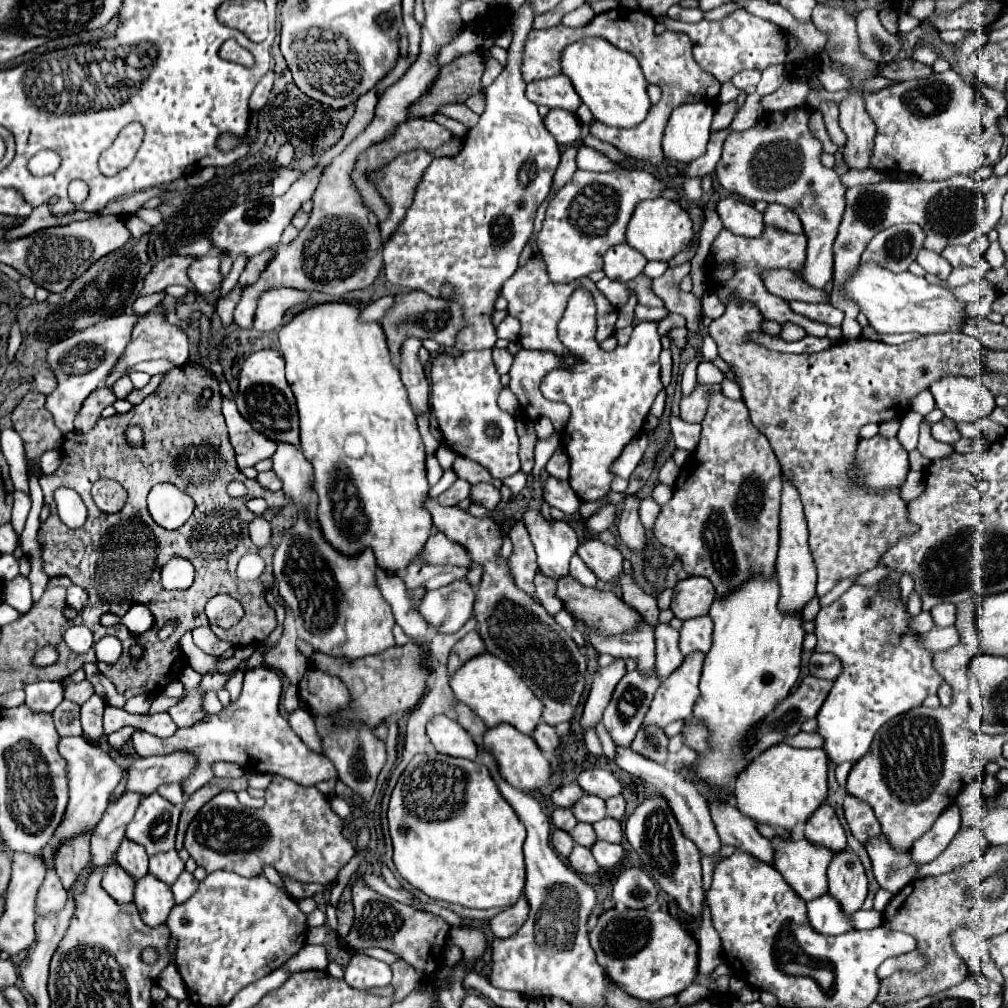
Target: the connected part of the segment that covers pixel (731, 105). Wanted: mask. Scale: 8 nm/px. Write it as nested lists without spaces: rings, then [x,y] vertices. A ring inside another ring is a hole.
[[[741,91],[741,97],[739,97],[739,99],[733,99],[733,101],[725,103],[725,105],[721,105],[721,107],[717,109],[717,113],[715,113],[715,117],[713,117],[711,129],[727,129],[727,127],[731,125],[731,121],[733,121],[733,117],[735,117],[737,109],[739,109],[739,107],[743,105],[743,101],[745,101],[743,95],[747,97],[747,93]]]

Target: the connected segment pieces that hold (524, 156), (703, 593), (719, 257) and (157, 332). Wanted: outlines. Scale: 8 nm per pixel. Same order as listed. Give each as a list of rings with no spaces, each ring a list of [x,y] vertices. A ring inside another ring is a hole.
[[[525,1],[521,9],[513,13],[509,25],[513,31],[513,43],[507,49],[507,65],[503,67],[501,75],[485,89],[487,105],[481,121],[469,129],[463,141],[463,149],[455,157],[435,157],[431,161],[417,187],[413,205],[383,247],[383,273],[391,285],[419,289],[437,299],[443,297],[443,285],[453,285],[453,295],[449,301],[461,305],[465,319],[465,327],[457,333],[455,339],[455,349],[459,353],[491,349],[495,345],[497,333],[491,319],[495,301],[503,289],[503,283],[515,273],[519,265],[519,255],[529,241],[529,235],[533,233],[535,213],[551,191],[551,181],[559,165],[557,141],[553,141],[553,137],[547,133],[537,105],[525,97],[527,83],[521,77],[521,57],[527,35],[531,31],[533,15],[535,11],[529,1]]]
[[[687,577],[687,579],[681,579],[673,587],[671,611],[681,621],[699,617],[699,615],[707,615],[713,599],[715,599],[715,589],[709,579]]]
[[[765,227],[763,233],[759,237],[755,237],[755,239],[737,237],[733,233],[729,233],[727,229],[723,229],[717,235],[717,239],[713,241],[711,251],[709,251],[707,259],[705,259],[707,271],[711,273],[719,265],[731,263],[733,269],[735,269],[735,273],[733,273],[731,279],[727,279],[723,283],[715,283],[713,279],[709,279],[709,285],[713,289],[717,289],[717,295],[719,295],[719,299],[721,299],[723,305],[727,305],[729,299],[737,299],[739,303],[745,301],[745,303],[755,305],[765,319],[773,319],[773,321],[779,321],[779,323],[793,321],[793,323],[805,327],[809,335],[829,337],[833,341],[839,341],[841,339],[841,327],[829,327],[829,325],[823,325],[823,323],[805,323],[803,317],[799,317],[799,315],[795,315],[791,311],[791,307],[789,307],[789,303],[785,299],[769,293],[767,287],[763,285],[761,273],[765,269],[791,269],[791,271],[799,273],[803,269],[803,265],[805,265],[805,249],[807,249],[807,237],[805,235],[793,235],[793,233],[785,233],[781,229],[773,229],[773,227]]]
[[[153,307],[153,311],[149,315],[143,315],[139,317],[135,329],[133,329],[133,341],[129,343],[129,349],[125,351],[125,361],[121,361],[121,365],[113,371],[111,377],[105,379],[105,385],[111,387],[121,375],[125,375],[127,367],[135,365],[135,363],[141,363],[141,361],[153,361],[153,359],[167,359],[171,361],[173,365],[181,367],[189,361],[189,341],[187,341],[187,335],[177,329],[175,325],[169,325],[163,317],[163,307]]]

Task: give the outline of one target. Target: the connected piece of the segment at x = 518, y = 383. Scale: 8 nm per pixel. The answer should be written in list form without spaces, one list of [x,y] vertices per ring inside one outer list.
[[[521,349],[521,351],[515,355],[513,367],[511,367],[511,371],[509,371],[509,375],[511,375],[509,389],[515,393],[521,409],[527,413],[527,417],[529,417],[531,421],[537,421],[537,419],[541,419],[541,417],[549,417],[551,423],[553,423],[553,427],[555,427],[555,431],[563,431],[563,429],[565,429],[565,425],[567,425],[567,421],[569,421],[569,407],[567,407],[565,403],[553,403],[553,401],[545,399],[543,393],[541,393],[541,389],[539,389],[539,385],[541,385],[543,377],[545,377],[549,371],[553,371],[553,369],[557,369],[557,367],[563,365],[561,361],[563,361],[563,359],[561,359],[559,355],[555,355],[555,353],[551,353],[551,351]]]

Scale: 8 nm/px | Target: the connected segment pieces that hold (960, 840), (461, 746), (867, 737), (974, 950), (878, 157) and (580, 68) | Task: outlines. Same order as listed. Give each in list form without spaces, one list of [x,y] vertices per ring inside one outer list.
[[[961,827],[949,847],[931,863],[919,867],[915,879],[935,877],[943,873],[951,873],[957,865],[965,865],[977,857],[981,857],[987,849],[987,839],[979,827]]]
[[[435,715],[427,723],[427,735],[439,753],[465,759],[475,759],[479,755],[473,737],[447,715]]]
[[[853,585],[833,605],[823,607],[817,613],[815,651],[829,651],[837,655],[843,663],[841,677],[835,679],[829,697],[825,699],[823,707],[817,713],[817,729],[815,729],[815,733],[823,739],[823,751],[827,753],[829,761],[833,761],[835,765],[857,763],[869,751],[869,745],[881,725],[885,725],[895,715],[919,707],[923,699],[927,695],[935,695],[939,685],[943,683],[941,675],[931,665],[931,655],[925,653],[925,649],[921,649],[921,645],[917,643],[919,635],[913,629],[909,629],[907,619],[909,613],[905,611],[899,599],[899,585],[895,585],[887,593],[879,593],[877,585],[869,589]]]
[[[965,927],[965,929],[957,929],[953,933],[953,943],[955,943],[955,951],[967,961],[971,973],[985,975],[987,979],[1003,985],[1003,975],[989,957],[985,937],[975,933],[975,929]]]
[[[953,69],[945,73],[933,73],[927,79],[901,81],[885,89],[869,93],[865,99],[867,113],[877,125],[875,145],[871,153],[871,169],[897,167],[903,173],[911,173],[923,181],[943,181],[953,175],[971,175],[979,167],[993,167],[999,161],[999,149],[1003,145],[1001,133],[997,133],[997,113],[987,107],[977,89],[967,85]]]
[[[585,37],[583,41],[565,47],[561,55],[561,73],[571,79],[577,95],[591,109],[593,117],[609,127],[635,127],[649,113],[651,103],[647,97],[647,81],[639,61],[601,37]]]

